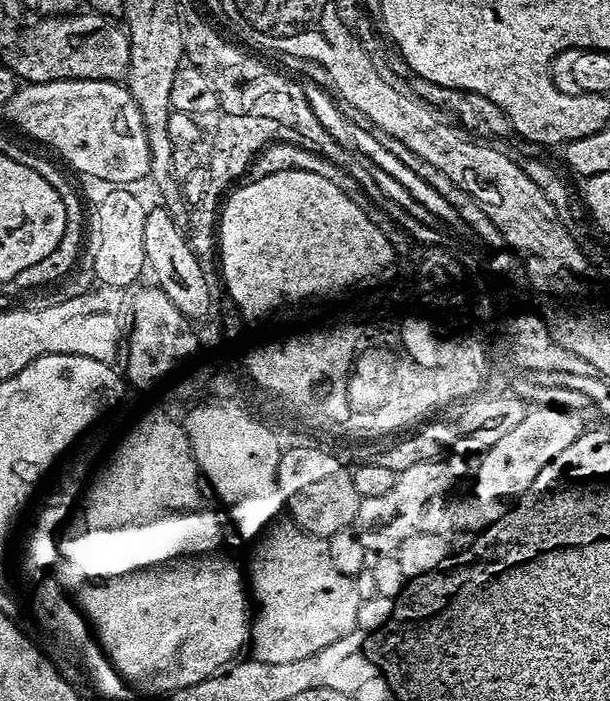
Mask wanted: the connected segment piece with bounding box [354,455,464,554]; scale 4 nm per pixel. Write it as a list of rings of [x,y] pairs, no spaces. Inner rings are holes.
[[[451,456],[410,466],[410,470],[398,473],[390,494],[377,500],[360,501],[354,531],[369,554],[392,554],[402,546],[402,542],[406,542],[406,538],[441,531],[448,495],[455,490],[464,472],[463,458]]]

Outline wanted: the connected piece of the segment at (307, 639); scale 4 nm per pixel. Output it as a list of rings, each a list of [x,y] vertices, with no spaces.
[[[291,522],[278,525],[277,528],[257,546],[256,553],[252,556],[250,592],[254,597],[254,619],[250,624],[250,652],[255,659],[261,660],[262,662],[294,662],[298,658],[310,658],[310,654],[322,650],[322,646],[330,646],[330,642],[338,642],[338,638],[357,631],[356,623],[358,622],[358,610],[361,598],[355,579],[346,574],[342,574],[338,570],[338,566],[334,566],[334,561],[330,558],[327,539],[311,536],[309,532],[302,531],[301,528],[297,528],[296,525]]]

